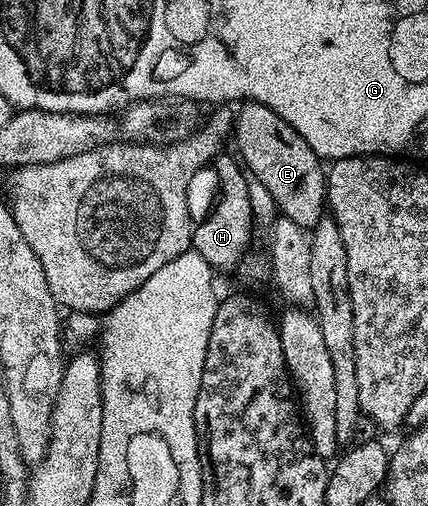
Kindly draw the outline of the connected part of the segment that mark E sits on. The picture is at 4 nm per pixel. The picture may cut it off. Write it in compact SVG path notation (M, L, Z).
M243 103L238 113L232 116L232 144L238 147L237 155L245 169L260 178L261 184L272 194L277 211L283 216L292 218L301 228L312 230L322 220L327 211L326 173L323 161L276 114L276 110L268 110L263 104Z

